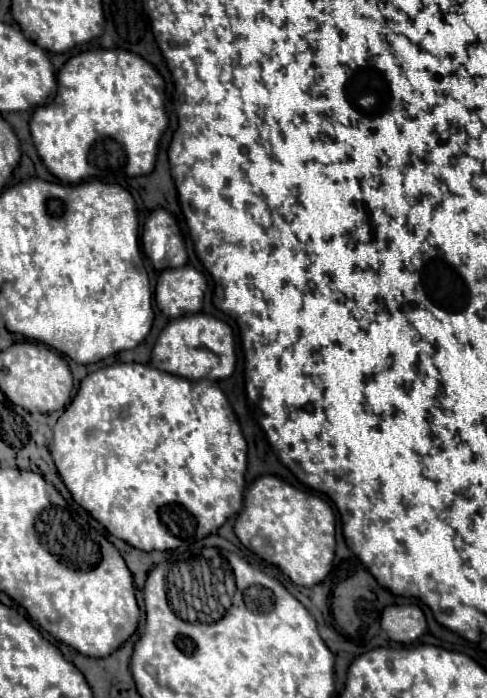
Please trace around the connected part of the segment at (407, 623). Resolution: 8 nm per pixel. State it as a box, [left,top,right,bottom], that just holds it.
[380,605,426,643]

